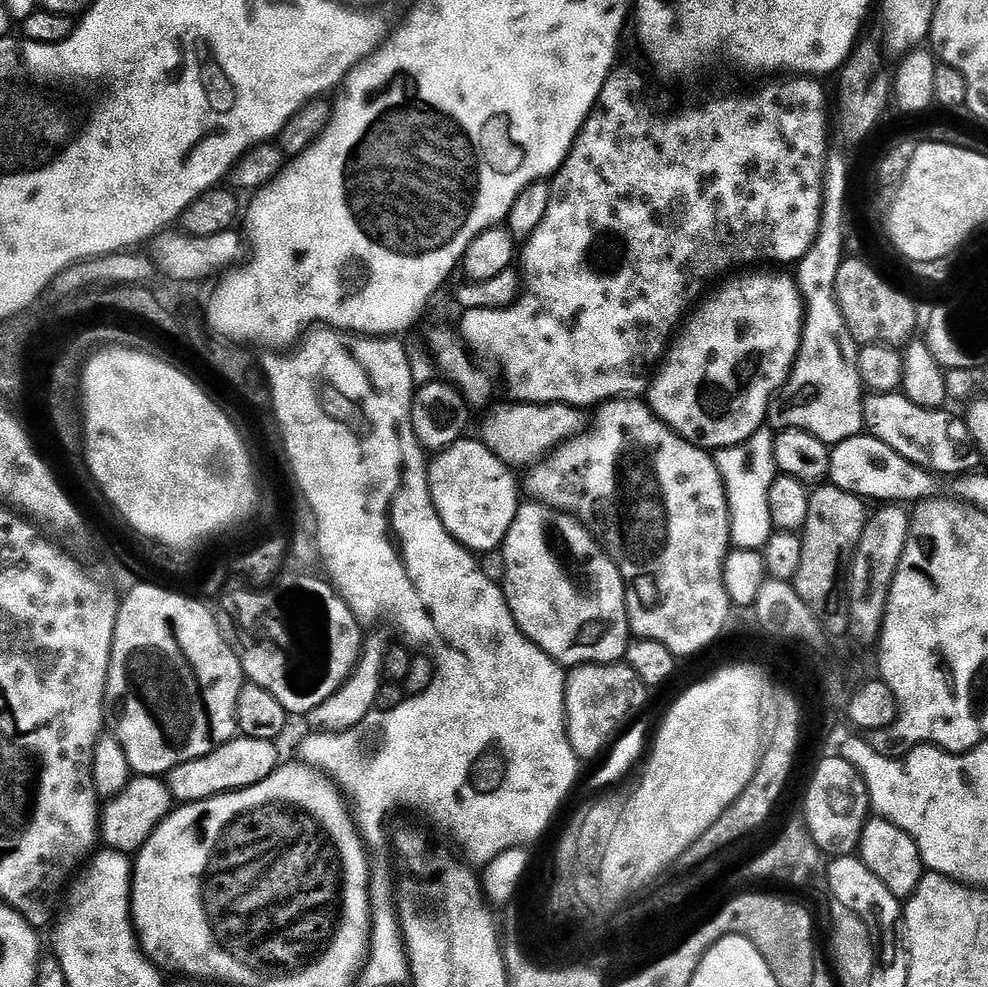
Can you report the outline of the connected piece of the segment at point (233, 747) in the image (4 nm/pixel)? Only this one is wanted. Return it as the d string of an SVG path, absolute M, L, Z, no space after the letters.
M237 735L221 748L215 748L210 754L194 762L186 762L168 773L166 783L173 801L180 804L195 804L197 800L208 799L214 795L222 795L223 792L232 792L262 782L282 763L282 757L276 747L277 745L271 740Z

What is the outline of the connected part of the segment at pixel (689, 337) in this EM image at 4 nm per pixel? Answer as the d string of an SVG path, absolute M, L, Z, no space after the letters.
M760 270L745 271L748 272L745 276L733 275L728 278L733 280L726 281L709 300L701 299L695 305L694 311L683 321L678 335L671 341L646 393L648 407L663 424L689 444L705 450L741 447L761 431L777 395L772 388L779 393L776 384L783 389L780 380L786 385L789 383L784 379L784 372L792 372L788 364L795 368L798 364L800 347L796 345L796 336L804 339L806 319L806 303L799 286L791 275L783 276L780 273L783 271L756 271Z

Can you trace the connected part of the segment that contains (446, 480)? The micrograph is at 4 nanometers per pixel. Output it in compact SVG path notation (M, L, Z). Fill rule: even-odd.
M461 438L447 448L437 451L436 457L431 457L428 465L428 485L434 506L446 526L446 530L463 548L473 554L483 554L497 551L503 545L506 534L514 522L517 512L521 511L521 489L518 480L515 480L513 469L503 464L492 451L485 446L482 440Z

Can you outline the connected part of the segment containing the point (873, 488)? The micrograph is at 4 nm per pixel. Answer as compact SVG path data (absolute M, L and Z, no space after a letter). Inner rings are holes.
M867 434L843 440L831 449L829 481L836 488L864 500L880 500L878 502L886 504L916 504L935 495L934 480L935 477L924 468L910 463L897 451L891 450L886 442Z

